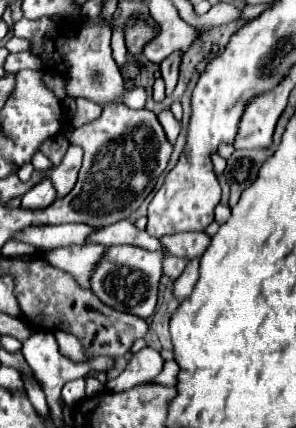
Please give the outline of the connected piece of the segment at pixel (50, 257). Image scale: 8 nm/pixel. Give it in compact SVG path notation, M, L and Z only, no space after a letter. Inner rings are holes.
M82 244L82 246L64 246L48 250L46 254L36 252L34 256L44 258L50 266L70 274L82 288L90 290L90 278L96 266L102 262L106 246L100 244Z

